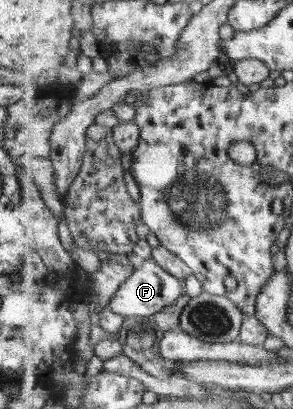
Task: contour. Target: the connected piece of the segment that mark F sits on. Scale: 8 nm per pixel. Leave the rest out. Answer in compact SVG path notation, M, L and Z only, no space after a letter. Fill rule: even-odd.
M154 259L139 263L120 289L111 297L108 309L124 317L138 316L150 318L160 313L165 307L174 305L184 294L180 280L164 270Z

